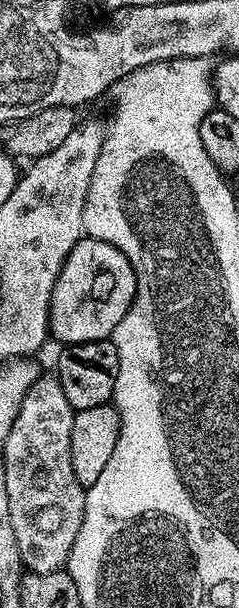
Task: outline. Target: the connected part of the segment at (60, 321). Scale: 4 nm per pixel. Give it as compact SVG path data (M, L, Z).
M84 237L73 245L69 257L64 261L61 273L57 277L57 285L53 285L51 294L51 322L49 331L52 336L60 339L60 344L84 343L85 341L97 341L114 336L115 327L125 317L125 313L131 308L131 302L135 299L137 281L135 280L135 270L121 253L113 245L109 245L100 239Z

